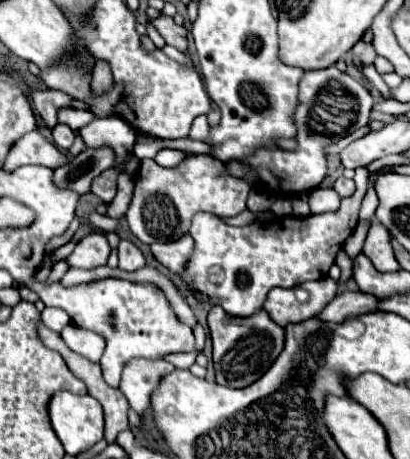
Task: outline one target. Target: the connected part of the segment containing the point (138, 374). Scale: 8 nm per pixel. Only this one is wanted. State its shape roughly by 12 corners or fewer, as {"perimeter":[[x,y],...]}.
{"perimeter":[[130,360],[118,388],[142,416],[152,392],[174,366]]}

